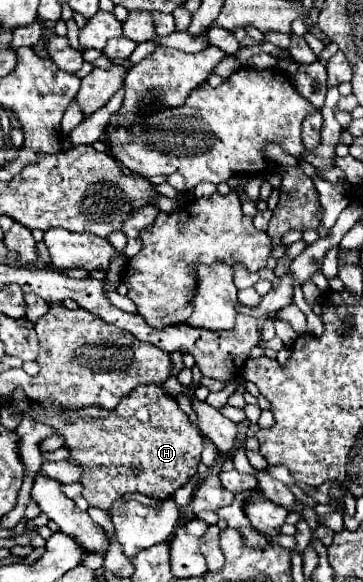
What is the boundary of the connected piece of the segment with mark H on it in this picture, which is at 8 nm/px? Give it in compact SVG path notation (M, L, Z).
M158 384L136 386L114 410L88 406L88 410L60 410L58 416L46 416L42 402L30 402L24 416L32 414L32 406L38 406L34 418L52 426L70 450L68 458L82 466L80 484L90 506L108 510L114 500L132 492L166 498L196 474L204 448L200 432Z

